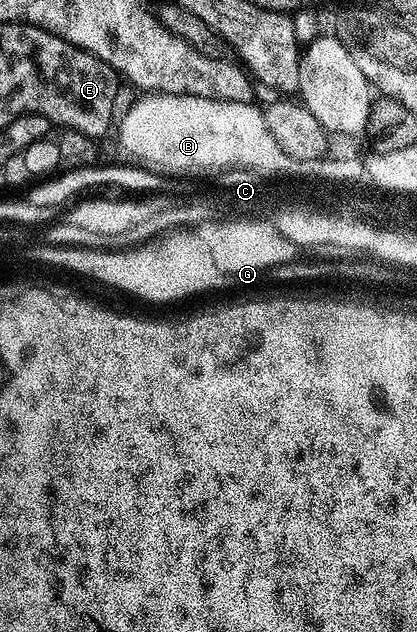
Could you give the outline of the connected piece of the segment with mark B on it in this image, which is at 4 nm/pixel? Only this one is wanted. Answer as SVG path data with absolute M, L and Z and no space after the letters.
M146 94L120 116L121 143L126 156L146 157L145 164L159 165L172 171L189 168L218 167L224 164L249 164L274 168L283 177L310 175L313 179L330 179L333 183L357 183L366 178L365 164L357 159L316 159L299 161L287 157L265 124L262 108L253 103L232 103L190 95Z

